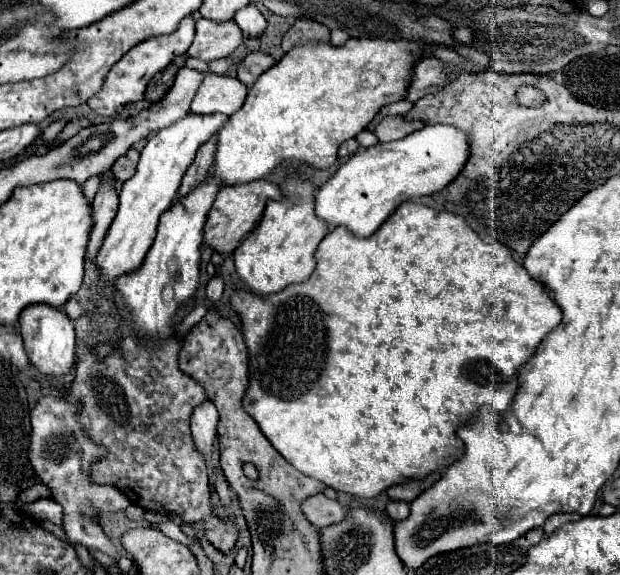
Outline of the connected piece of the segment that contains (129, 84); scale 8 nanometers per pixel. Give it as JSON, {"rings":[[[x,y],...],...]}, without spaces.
{"rings":[[[186,17],[186,21],[182,21],[180,29],[176,29],[170,37],[152,37],[150,41],[138,43],[134,49],[130,49],[118,61],[118,65],[114,65],[114,69],[110,69],[110,73],[108,73],[102,89],[92,99],[88,99],[90,109],[94,109],[100,115],[116,117],[124,109],[124,105],[142,101],[144,99],[144,91],[146,91],[150,79],[156,73],[164,71],[176,57],[186,55],[192,39],[194,39],[194,19],[192,17]]]}

